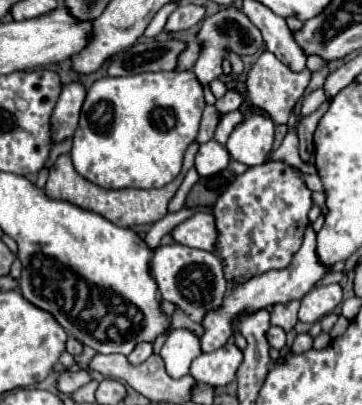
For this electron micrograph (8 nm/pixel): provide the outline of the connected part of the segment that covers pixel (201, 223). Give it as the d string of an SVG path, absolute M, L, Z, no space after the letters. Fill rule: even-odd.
M194 213L186 221L178 223L170 231L174 243L186 245L186 247L196 247L204 251L214 251L214 241L216 241L216 227L214 227L214 217L210 213Z

